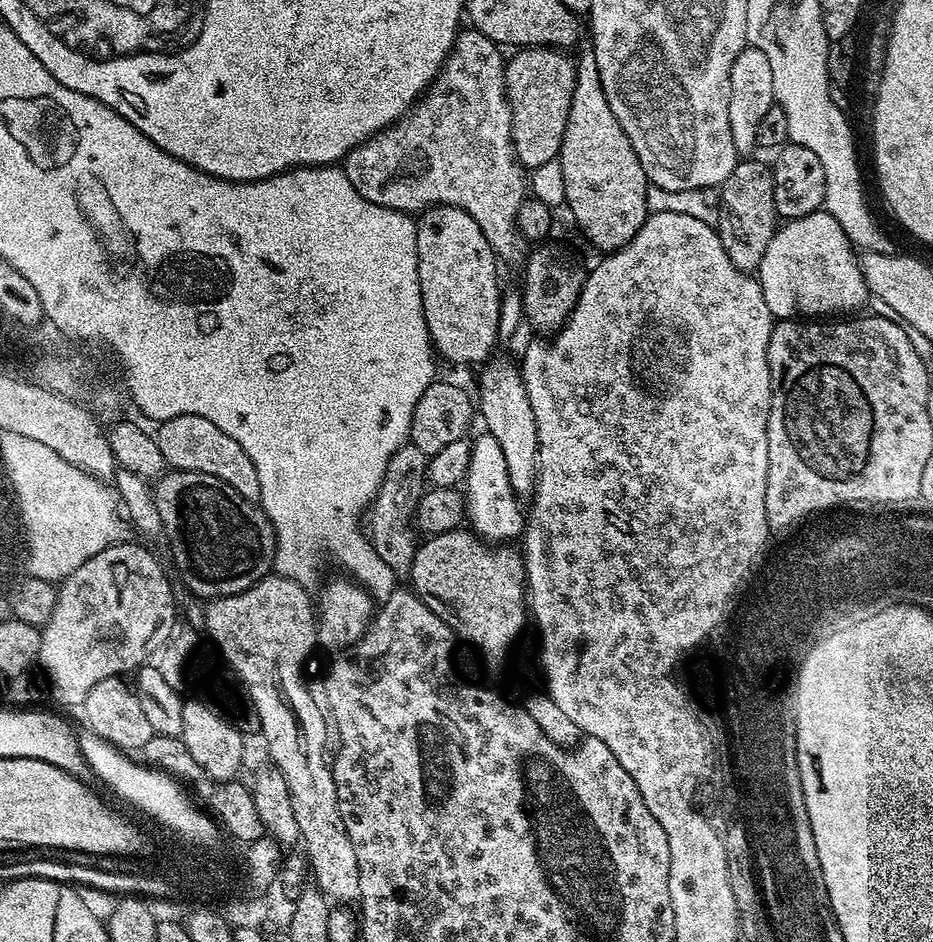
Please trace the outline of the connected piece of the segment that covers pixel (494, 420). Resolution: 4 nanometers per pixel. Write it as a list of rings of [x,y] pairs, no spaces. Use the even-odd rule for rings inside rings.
[[[492,358],[479,369],[480,400],[478,396],[478,416],[484,419],[487,435],[498,438],[498,446],[502,446],[502,455],[506,458],[506,474],[510,474],[510,486],[517,497],[531,497],[536,489],[536,450],[538,448],[538,432],[534,426],[534,410],[530,410],[530,398],[526,398],[526,386],[520,376],[519,367],[508,360]]]

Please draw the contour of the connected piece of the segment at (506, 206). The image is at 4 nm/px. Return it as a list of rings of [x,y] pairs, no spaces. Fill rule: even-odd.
[[[468,26],[456,37],[456,45],[444,60],[440,73],[428,91],[389,128],[362,142],[342,161],[346,178],[370,202],[390,210],[419,214],[438,204],[466,210],[486,234],[486,242],[501,261],[523,265],[526,260],[526,241],[516,226],[516,215],[526,199],[526,172],[516,159],[512,145],[512,115],[504,89],[506,56],[501,45],[486,34]]]

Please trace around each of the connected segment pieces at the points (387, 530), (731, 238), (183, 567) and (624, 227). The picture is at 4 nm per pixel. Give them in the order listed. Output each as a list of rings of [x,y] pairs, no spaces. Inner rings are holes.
[[[411,442],[402,445],[389,458],[384,481],[378,490],[375,503],[370,508],[370,516],[372,512],[370,539],[374,550],[378,558],[382,558],[382,562],[386,562],[386,566],[390,566],[390,570],[400,578],[407,577],[411,573],[414,554],[418,547],[417,533],[410,527],[410,521],[413,519],[413,505],[403,504],[400,500],[419,502],[422,499],[426,491],[428,462],[429,457],[424,456],[422,450],[418,450],[418,446],[414,446]]]
[[[744,158],[737,162],[734,170],[730,170],[730,178],[726,178],[726,182],[720,185],[718,189],[721,200],[719,203],[722,205],[719,209],[718,223],[720,241],[726,250],[726,254],[730,254],[730,262],[734,262],[734,266],[738,266],[738,270],[749,274],[755,273],[759,269],[762,258],[766,254],[766,246],[770,246],[770,238],[774,238],[778,227],[778,217],[774,206],[772,170],[767,163],[763,164],[762,161],[756,159]]]
[[[168,470],[155,481],[151,489],[154,506],[163,528],[163,539],[168,539],[172,560],[180,567],[179,583],[199,598],[233,596],[273,571],[276,562],[276,535],[263,508],[247,501],[226,481],[206,473]]]
[[[581,43],[579,52],[574,98],[570,98],[570,118],[566,118],[566,134],[558,157],[565,178],[564,204],[573,211],[575,227],[607,254],[627,246],[648,219],[649,183],[630,138],[626,138],[626,130],[622,130],[614,110],[610,110],[610,102],[606,102],[591,43]]]

